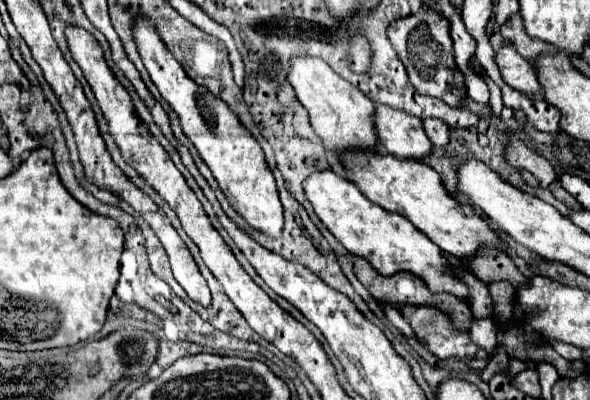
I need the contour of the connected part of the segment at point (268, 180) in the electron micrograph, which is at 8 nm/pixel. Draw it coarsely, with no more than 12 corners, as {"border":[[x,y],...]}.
{"border":[[151,21],[151,81],[233,209],[283,231],[275,177],[237,115],[187,77]]}

